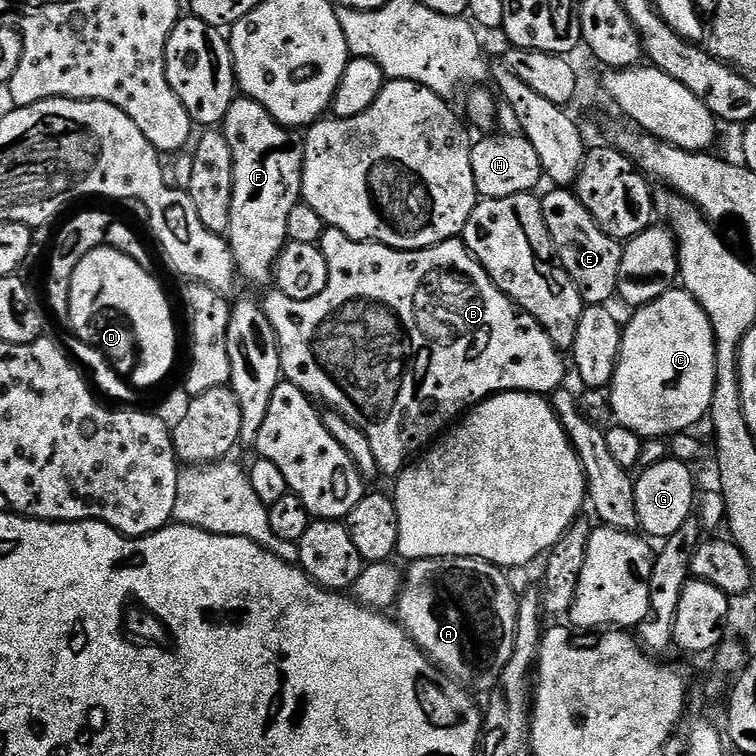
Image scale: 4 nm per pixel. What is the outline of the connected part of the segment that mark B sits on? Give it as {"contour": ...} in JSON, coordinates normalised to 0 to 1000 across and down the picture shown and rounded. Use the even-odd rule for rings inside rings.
{"contour":[[[430,300],[426,332],[434,348],[434,377],[431,384],[426,384],[426,389],[396,399],[385,397],[381,392],[370,392],[366,397],[364,390],[348,393],[347,397],[348,406],[353,409],[357,421],[357,431],[362,431],[370,454],[373,497],[380,507],[394,511],[414,530],[425,536],[429,533],[430,541],[452,548],[468,563],[474,563],[474,569],[479,569],[479,574],[489,579],[495,606],[500,606],[500,616],[509,631],[512,628],[515,632],[528,630],[557,594],[570,589],[599,557],[612,552],[636,529],[643,529],[656,522],[657,519],[729,521],[747,512],[747,467],[737,460],[734,452],[725,446],[725,438],[701,414],[688,411],[675,393],[659,384],[648,362],[643,362],[634,344],[614,324],[612,316],[591,317],[583,323],[575,323],[573,328],[554,328],[552,333],[530,333],[529,329],[517,328],[509,323],[466,317],[458,310],[452,310],[452,304]],[[364,396],[370,399],[370,413],[360,407],[365,402]]]}

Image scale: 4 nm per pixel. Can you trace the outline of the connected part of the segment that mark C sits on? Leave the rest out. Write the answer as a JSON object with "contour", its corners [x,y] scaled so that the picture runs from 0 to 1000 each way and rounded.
{"contour":[[[894,378],[888,385],[876,389],[865,399],[848,402],[840,409],[841,413],[832,421],[831,429],[824,430],[823,443],[820,447],[820,472],[815,480],[815,492],[810,497],[807,520],[810,519],[810,545],[815,549],[813,560],[821,566],[839,569],[848,579],[888,579],[896,573],[909,573],[926,554],[938,549],[944,511],[947,509],[947,448],[942,437],[942,427],[929,410],[929,405],[913,388],[905,385],[903,380]]]}

